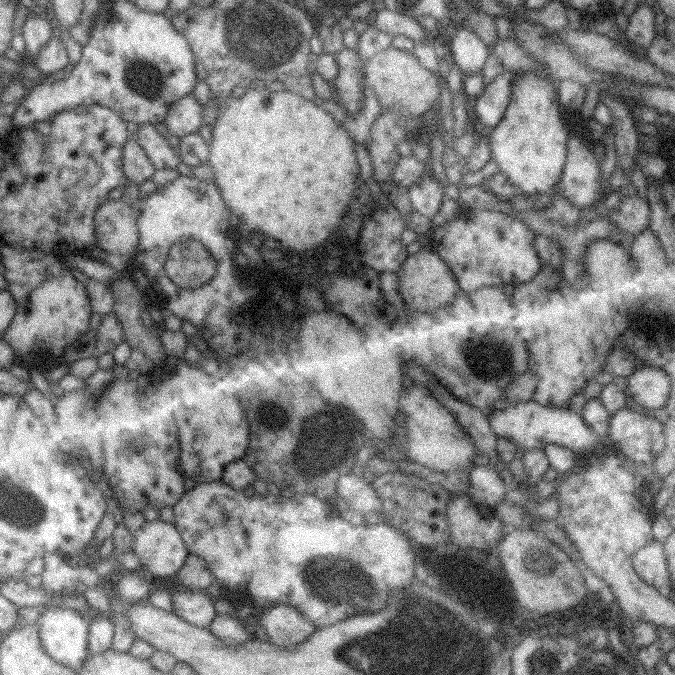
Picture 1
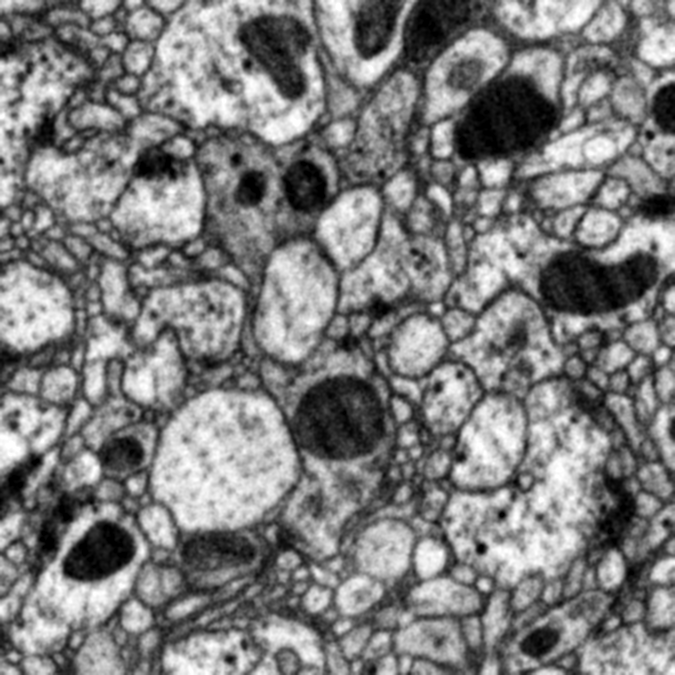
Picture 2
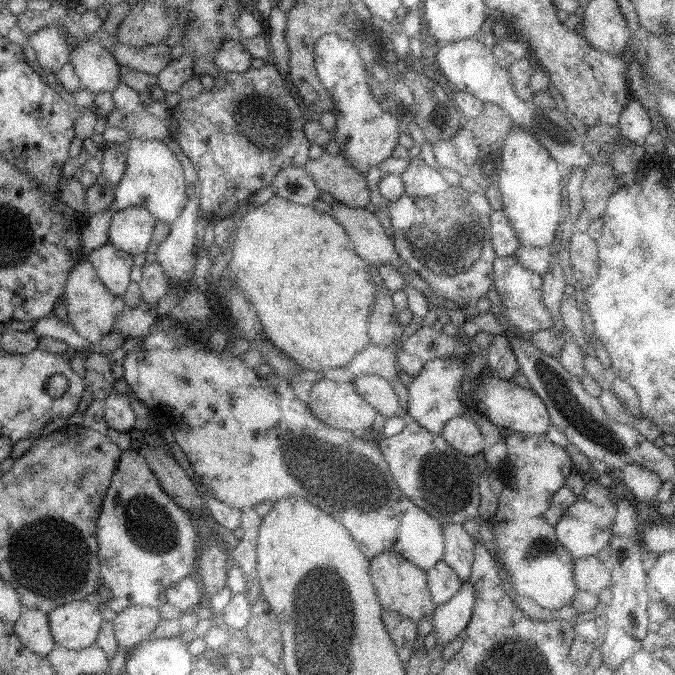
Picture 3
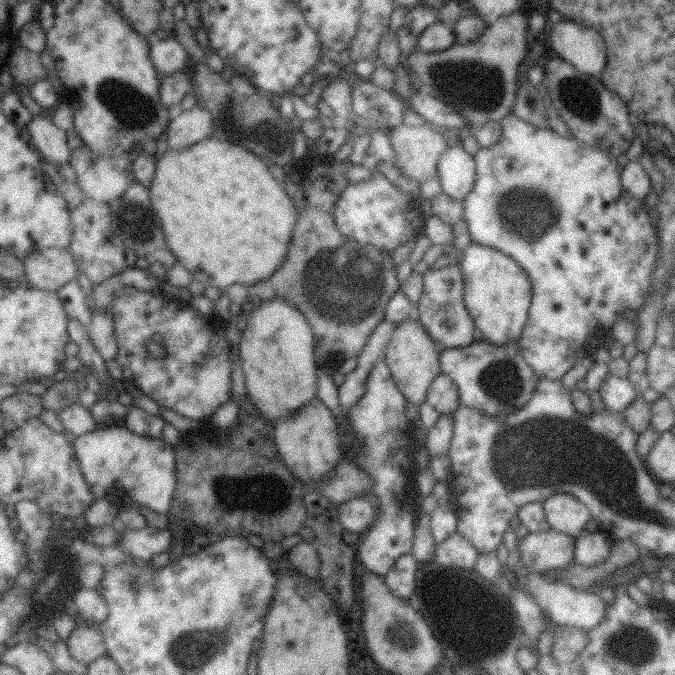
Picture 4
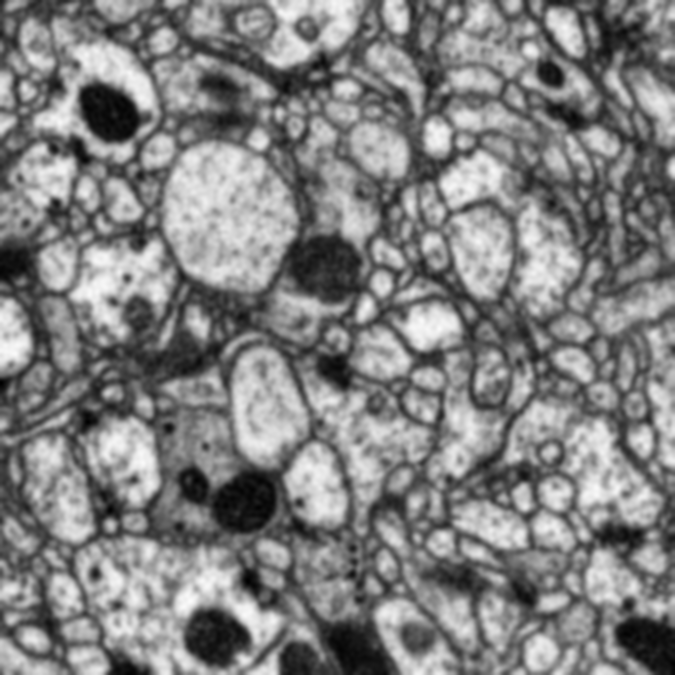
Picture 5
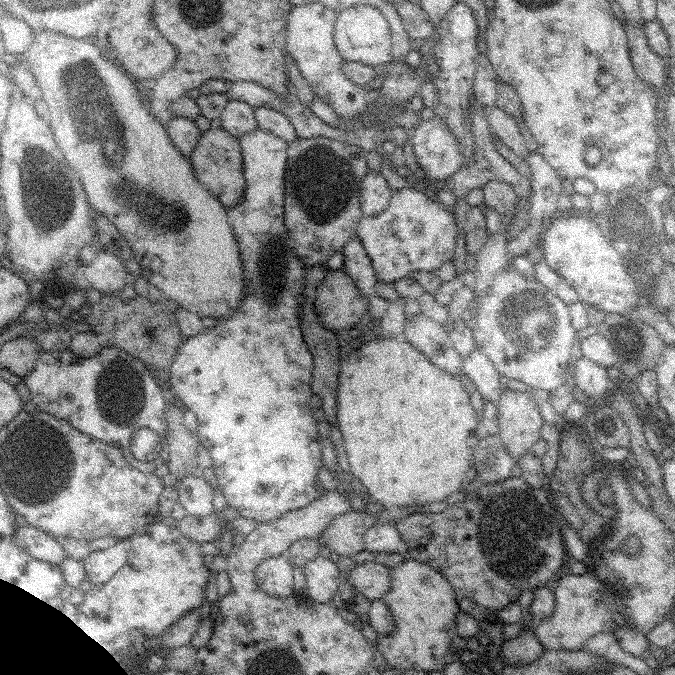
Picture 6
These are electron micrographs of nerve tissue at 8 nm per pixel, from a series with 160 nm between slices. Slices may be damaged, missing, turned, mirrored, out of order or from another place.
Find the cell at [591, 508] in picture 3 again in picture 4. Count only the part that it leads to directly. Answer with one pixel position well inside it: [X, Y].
[566, 515]

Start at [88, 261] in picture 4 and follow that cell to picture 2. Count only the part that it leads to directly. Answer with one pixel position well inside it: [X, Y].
[117, 411]

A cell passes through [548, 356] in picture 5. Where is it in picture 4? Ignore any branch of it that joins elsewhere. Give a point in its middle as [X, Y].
[618, 393]

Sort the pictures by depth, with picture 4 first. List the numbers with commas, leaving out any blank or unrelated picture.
4, 2, 5, 1, 6, 3

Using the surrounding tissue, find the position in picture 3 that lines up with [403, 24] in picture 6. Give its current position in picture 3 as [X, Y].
[618, 506]

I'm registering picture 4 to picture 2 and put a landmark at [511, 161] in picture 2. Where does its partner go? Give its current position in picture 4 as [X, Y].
[467, 561]

